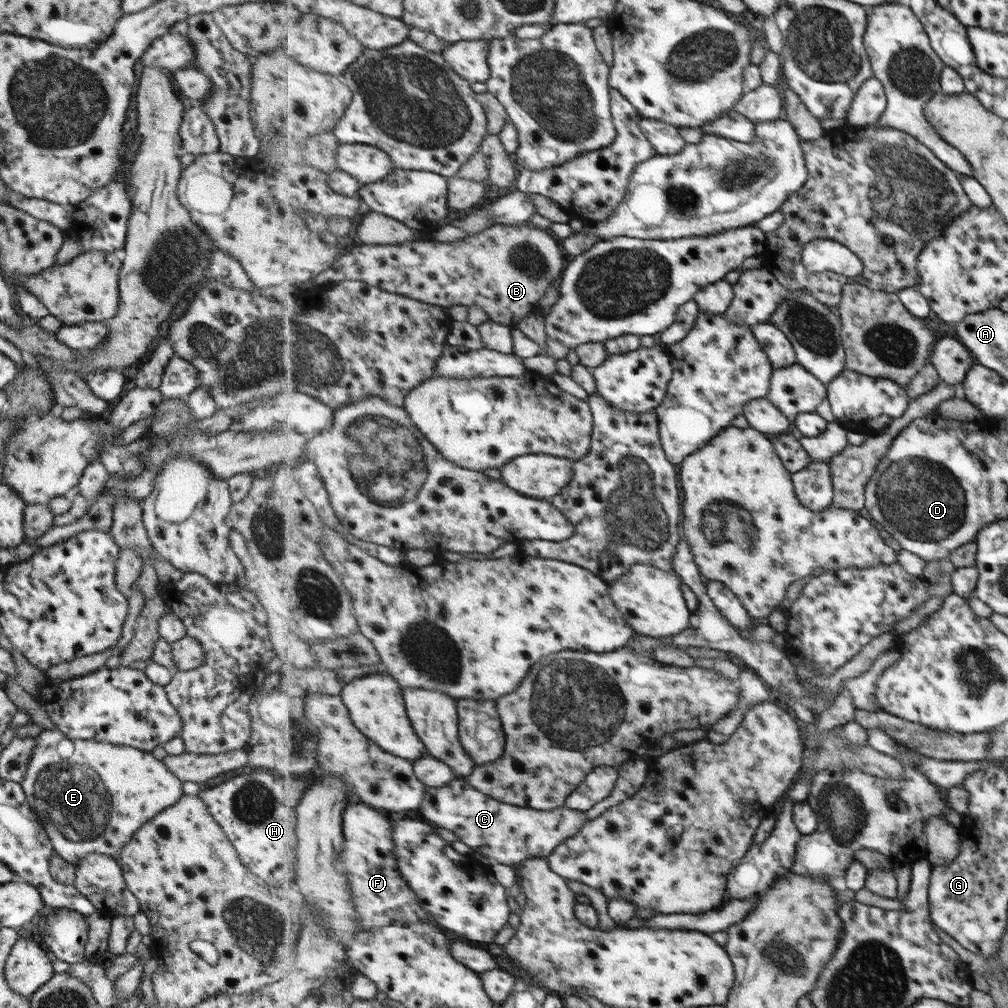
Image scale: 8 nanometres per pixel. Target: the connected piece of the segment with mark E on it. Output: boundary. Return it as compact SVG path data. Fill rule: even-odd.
M56 728L54 730L45 729L34 739L35 746L32 748L25 774L19 784L24 792L27 805L30 807L31 814L37 818L38 824L44 828L45 834L47 834L50 844L54 849L54 853L73 866L79 858L87 856L87 854L101 854L101 856L111 857L112 859L119 857L121 848L131 840L131 836L133 836L137 829L145 825L151 818L154 818L158 812L169 809L169 806L175 804L182 795L182 782L176 776L173 776L167 770L167 767L163 766L160 760L155 759L150 752L131 748L130 746L113 745L103 741L70 739L66 734L59 732Z

